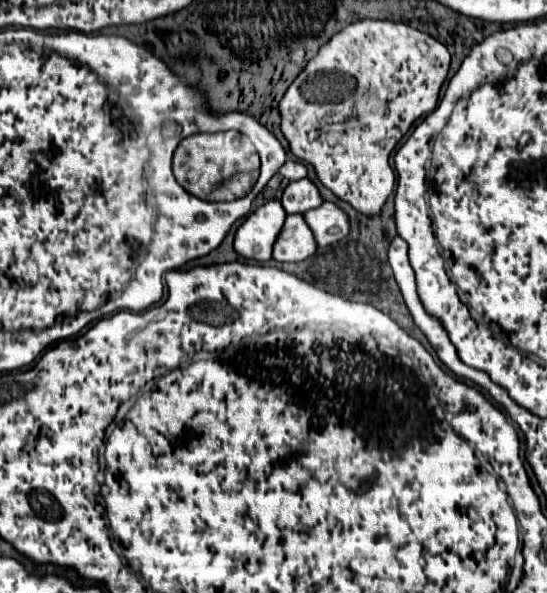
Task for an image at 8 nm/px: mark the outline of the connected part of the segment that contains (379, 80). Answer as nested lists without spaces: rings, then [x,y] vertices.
[[[360,20],[356,24],[350,24],[348,28],[340,30],[338,34],[334,34],[320,50],[318,54],[306,64],[306,68],[296,76],[296,80],[290,84],[290,88],[286,90],[284,98],[280,100],[280,116],[282,116],[282,122],[280,122],[280,130],[284,134],[284,138],[288,140],[290,144],[290,152],[308,162],[310,166],[314,166],[316,170],[316,176],[318,180],[334,192],[336,198],[348,202],[356,212],[372,218],[372,216],[378,216],[382,212],[382,206],[386,204],[388,196],[392,194],[394,190],[394,172],[390,168],[390,152],[396,148],[396,144],[404,138],[404,134],[410,130],[410,126],[414,124],[414,120],[418,120],[422,114],[428,114],[436,108],[436,102],[438,102],[438,94],[440,94],[440,88],[448,76],[448,68],[450,68],[450,52],[444,44],[440,44],[438,40],[434,40],[430,34],[424,34],[424,32],[418,32],[414,28],[410,28],[408,24],[402,24],[402,22],[390,22],[390,20]]]

